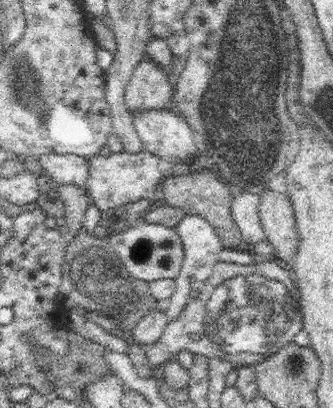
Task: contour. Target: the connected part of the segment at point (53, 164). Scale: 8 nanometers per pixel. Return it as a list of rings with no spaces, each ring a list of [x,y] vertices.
[[[47,153],[37,157],[37,165],[43,171],[43,181],[49,181],[53,187],[75,185],[77,189],[85,189],[89,177],[89,163],[79,155],[57,155]]]

